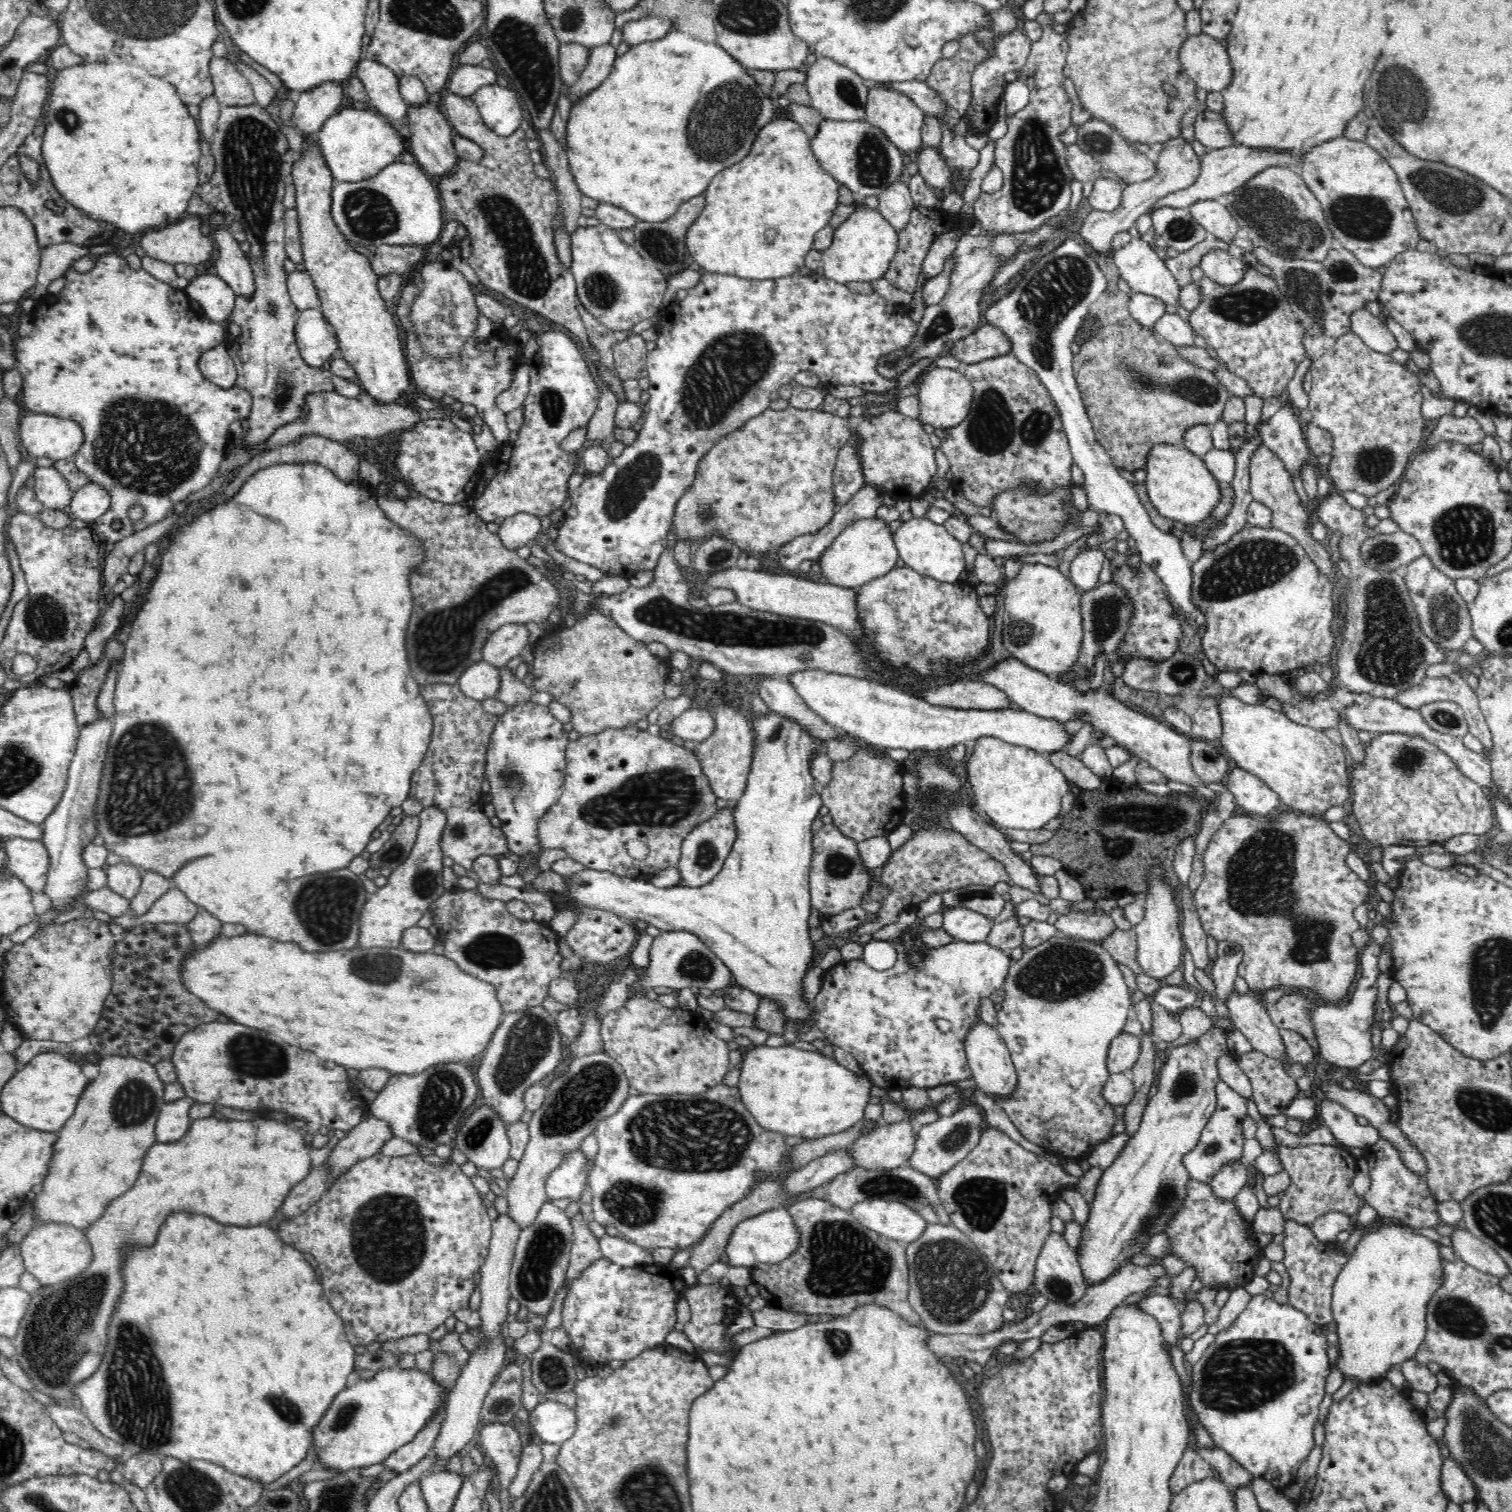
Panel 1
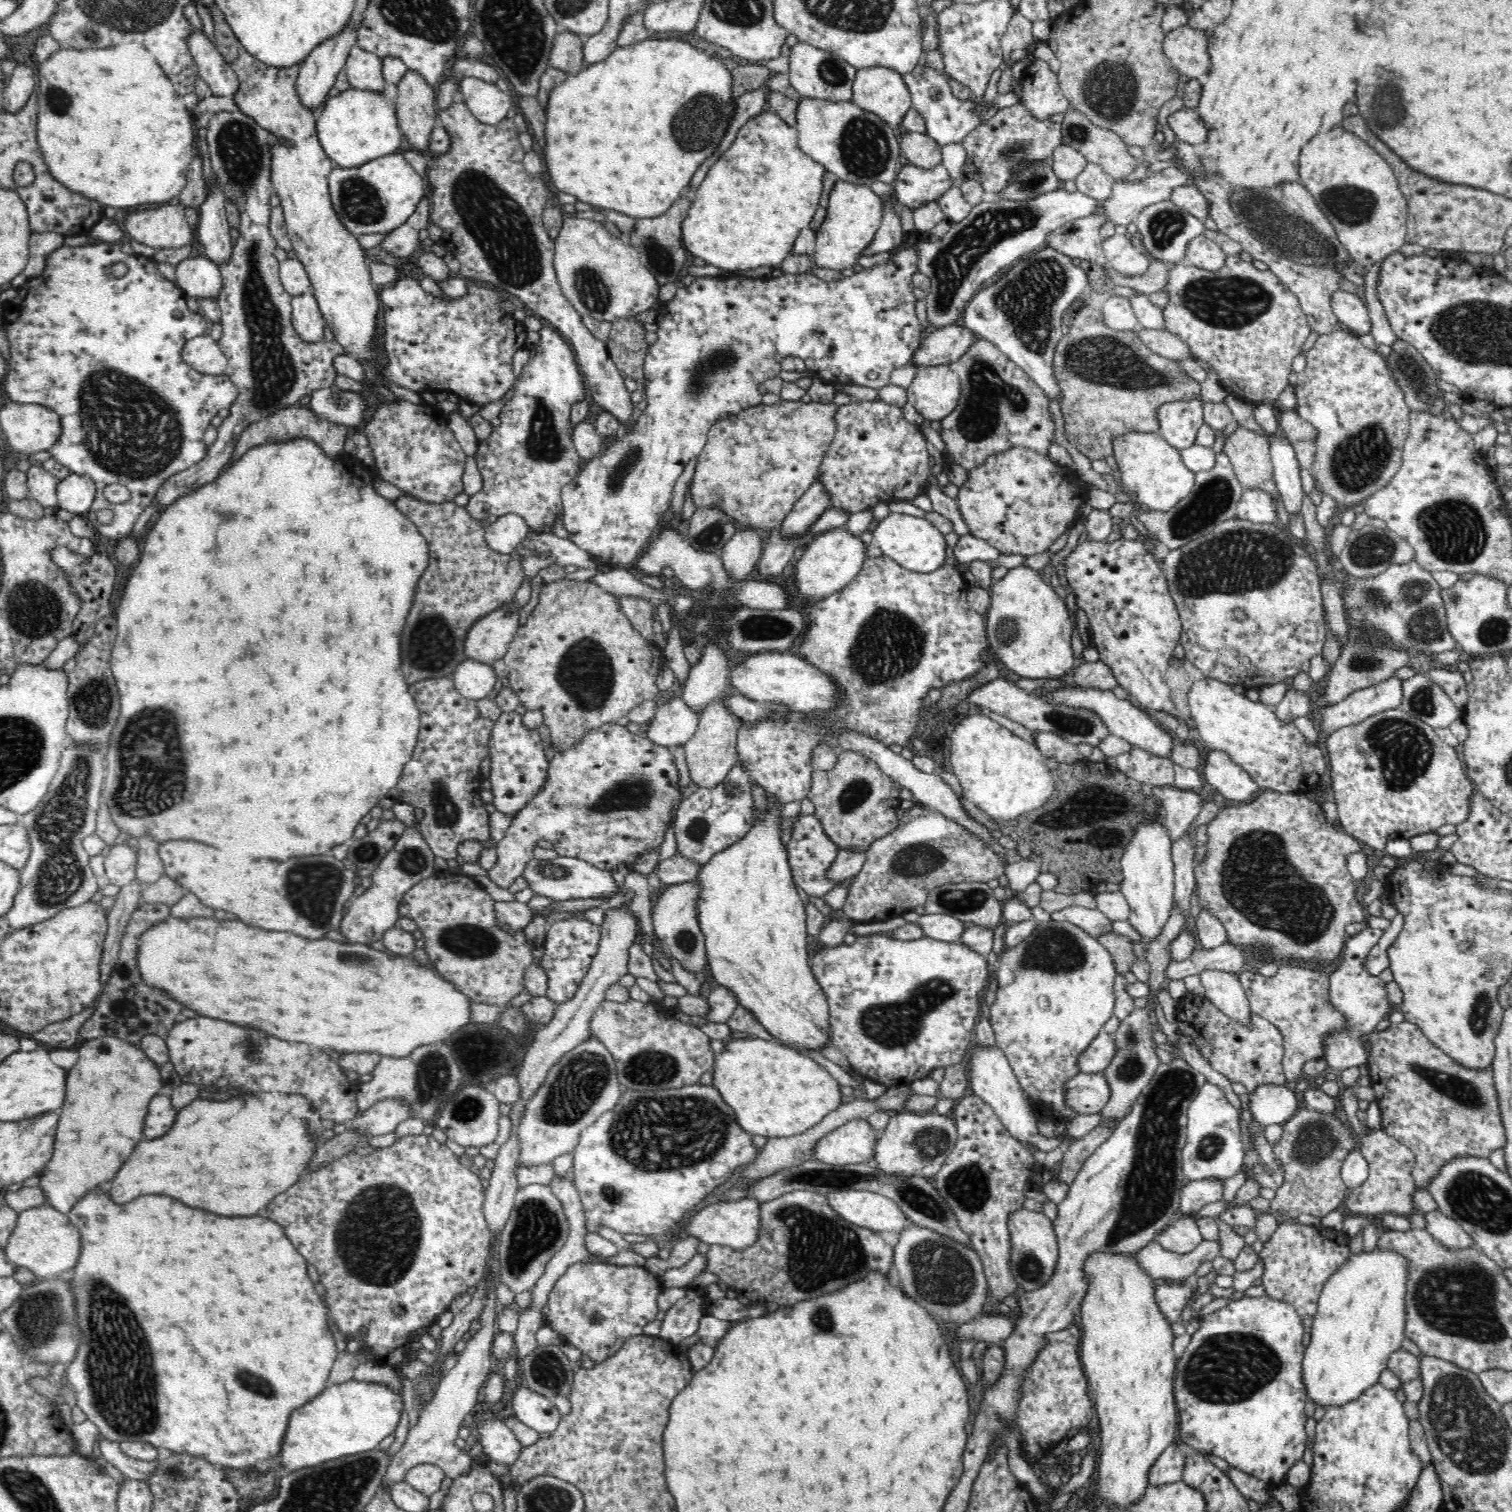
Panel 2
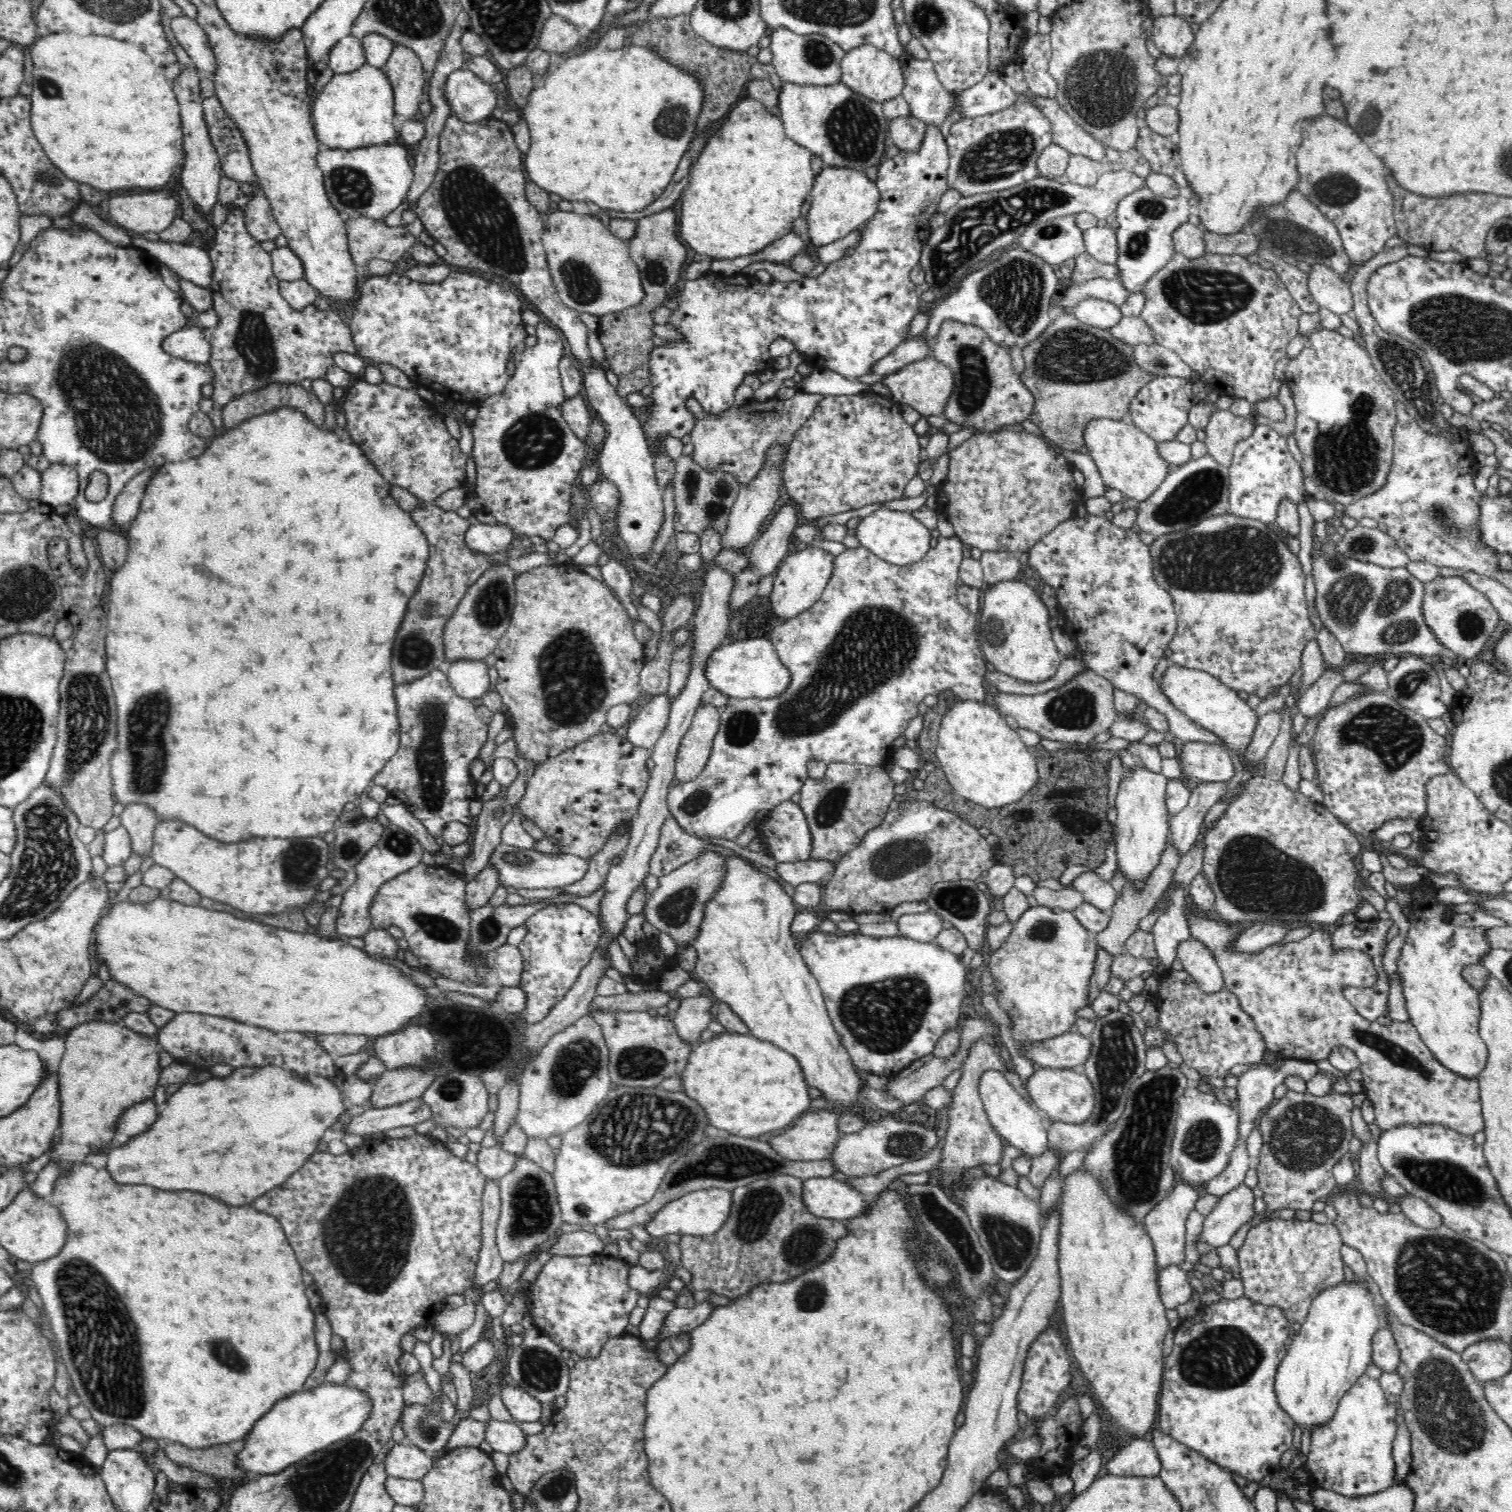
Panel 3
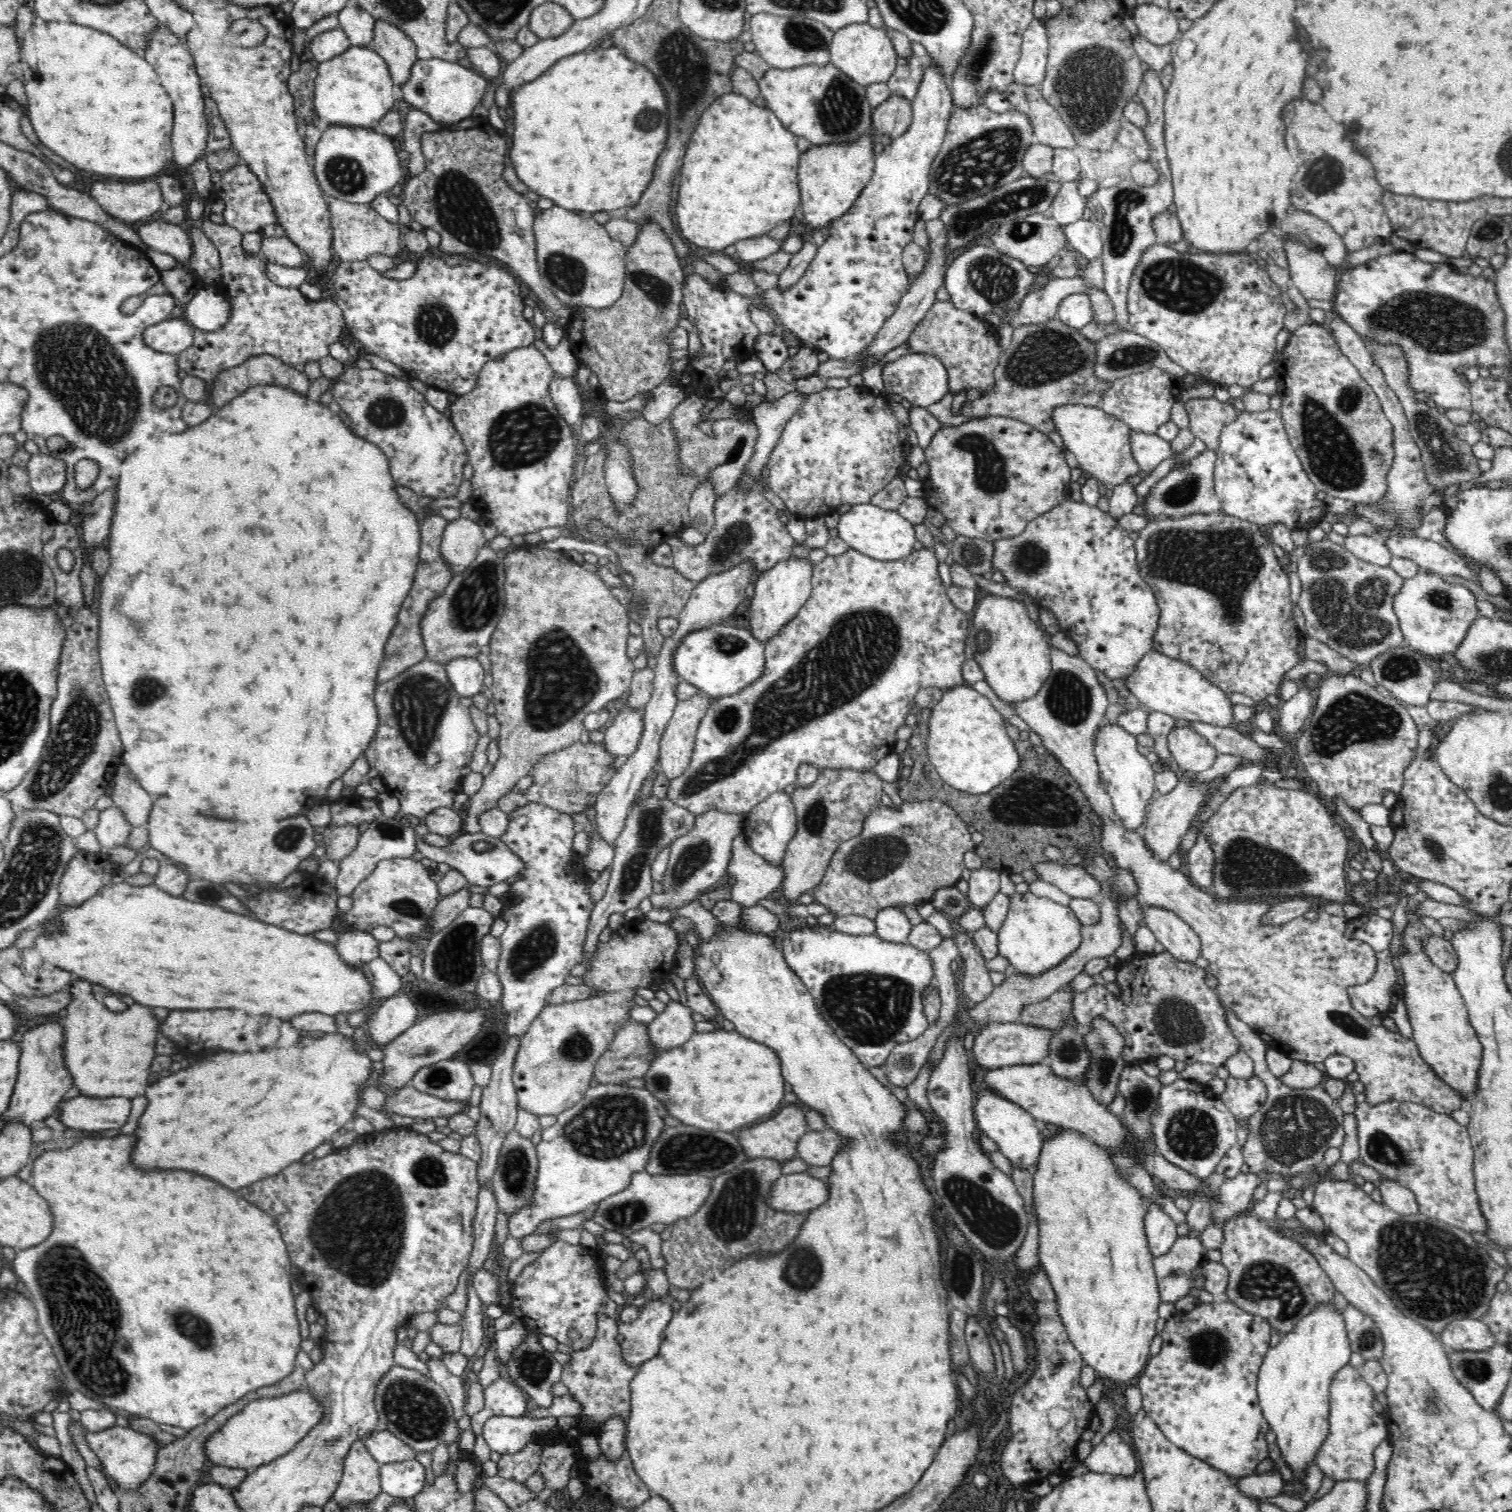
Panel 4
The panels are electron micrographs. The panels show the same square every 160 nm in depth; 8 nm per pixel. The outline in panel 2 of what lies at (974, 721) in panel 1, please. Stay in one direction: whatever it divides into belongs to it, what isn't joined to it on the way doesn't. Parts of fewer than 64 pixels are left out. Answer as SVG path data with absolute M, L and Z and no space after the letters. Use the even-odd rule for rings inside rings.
M776 649L755 651L756 656L748 656L746 662L736 666L730 674L732 684L738 692L760 704L780 703L788 708L823 711L829 709L837 697L834 681L816 671L792 652L778 652Z

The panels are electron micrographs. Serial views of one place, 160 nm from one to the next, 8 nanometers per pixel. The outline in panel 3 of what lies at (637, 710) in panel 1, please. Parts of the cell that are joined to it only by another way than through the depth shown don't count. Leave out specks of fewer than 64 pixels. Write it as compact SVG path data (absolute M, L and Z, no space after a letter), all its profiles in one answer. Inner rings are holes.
M540 566L528 574L522 574L520 578L516 578L516 601L514 611L511 613L510 622L506 628L506 632L498 639L495 645L496 652L496 670L498 670L498 684L496 684L496 692L499 698L504 700L506 704L506 714L512 722L512 726L516 728L516 744L518 744L518 752L534 762L541 763L550 757L556 756L564 750L578 746L581 742L588 740L594 736L600 729L605 729L606 714L608 710L617 704L631 704L639 698L643 693L642 685L640 685L640 674L645 664L644 645L636 639L634 634L634 622L627 613L619 599L609 590L609 588L600 580L584 574L577 568L572 566Z

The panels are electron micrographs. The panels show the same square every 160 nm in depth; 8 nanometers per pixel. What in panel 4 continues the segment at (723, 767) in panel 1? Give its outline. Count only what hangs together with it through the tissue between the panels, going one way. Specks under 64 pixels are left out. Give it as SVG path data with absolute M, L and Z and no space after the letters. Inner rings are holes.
M697 694L678 700L659 736L657 765L670 781L682 776L690 764L695 730L698 729L699 718L710 704L709 699L704 694Z

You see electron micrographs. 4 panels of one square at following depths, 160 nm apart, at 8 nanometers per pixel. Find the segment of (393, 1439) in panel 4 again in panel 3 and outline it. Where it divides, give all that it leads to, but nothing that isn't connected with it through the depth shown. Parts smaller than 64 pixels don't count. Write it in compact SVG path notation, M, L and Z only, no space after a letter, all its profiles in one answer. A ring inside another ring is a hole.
M405 1442L403 1444L396 1444L385 1460L388 1476L412 1477L420 1481L426 1476L427 1470L434 1464L435 1462L432 1461L432 1456L428 1456L420 1447Z

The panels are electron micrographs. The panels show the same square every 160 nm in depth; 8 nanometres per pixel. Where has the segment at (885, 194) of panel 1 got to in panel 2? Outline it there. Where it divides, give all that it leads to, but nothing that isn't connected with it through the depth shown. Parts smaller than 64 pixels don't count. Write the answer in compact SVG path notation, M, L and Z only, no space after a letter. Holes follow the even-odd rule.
M884 200L883 219L881 220L878 232L874 232L874 240L870 242L870 246L862 252L864 255L884 254L890 249L902 236L902 226L898 215L894 214L894 204L890 200Z

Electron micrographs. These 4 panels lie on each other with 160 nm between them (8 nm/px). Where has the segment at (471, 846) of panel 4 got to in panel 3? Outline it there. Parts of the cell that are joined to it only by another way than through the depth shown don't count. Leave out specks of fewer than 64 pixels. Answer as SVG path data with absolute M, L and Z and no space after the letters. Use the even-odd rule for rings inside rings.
M388 804L381 805L381 811L384 816L387 816L390 824L394 824L403 828L406 832L412 833L420 843L424 851L435 854L441 851L440 841L433 838L433 836L426 830L426 827L410 813L408 808L404 805L388 806ZM497 847L490 854L490 867L496 867L500 873L500 884L511 890L518 888L544 888L547 893L555 893L556 889L567 887L578 882L588 872L587 859L570 854L558 856L539 854L536 850L517 847Z

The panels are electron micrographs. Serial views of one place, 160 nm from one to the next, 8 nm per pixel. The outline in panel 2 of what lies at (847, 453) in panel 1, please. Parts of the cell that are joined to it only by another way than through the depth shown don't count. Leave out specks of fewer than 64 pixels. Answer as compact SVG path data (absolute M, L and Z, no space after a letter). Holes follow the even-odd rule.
M814 482L813 486L806 490L804 496L798 498L792 512L784 518L784 522L780 524L781 528L776 532L781 532L787 538L802 536L810 530L810 526L818 520L822 512L829 509L828 499L823 486Z

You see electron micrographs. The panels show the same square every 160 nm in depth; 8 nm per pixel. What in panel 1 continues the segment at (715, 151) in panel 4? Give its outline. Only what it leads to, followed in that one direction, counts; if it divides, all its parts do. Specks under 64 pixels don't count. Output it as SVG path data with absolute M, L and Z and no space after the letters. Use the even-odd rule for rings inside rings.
M780 116L756 130L742 160L732 161L716 173L720 180L708 186L702 212L686 230L688 256L701 266L702 272L726 273L752 280L776 280L800 272L816 232L828 226L839 204L839 182L820 166L810 150L810 140L796 122Z

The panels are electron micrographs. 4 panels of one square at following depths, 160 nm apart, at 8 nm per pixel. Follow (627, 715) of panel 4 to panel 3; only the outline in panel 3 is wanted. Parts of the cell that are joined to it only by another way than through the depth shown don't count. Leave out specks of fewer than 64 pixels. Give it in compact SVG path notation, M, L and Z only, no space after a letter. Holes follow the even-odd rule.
M662 693L640 707L636 720L632 718L628 722L627 736L624 737L634 744L634 747L652 751L668 726L673 699L669 694Z

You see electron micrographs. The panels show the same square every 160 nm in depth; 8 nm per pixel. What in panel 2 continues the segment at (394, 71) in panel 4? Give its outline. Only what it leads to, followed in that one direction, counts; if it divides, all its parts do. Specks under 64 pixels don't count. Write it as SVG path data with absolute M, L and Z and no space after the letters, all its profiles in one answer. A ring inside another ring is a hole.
M408 69L398 84L395 114L410 148L430 152L430 134L438 122L434 90L418 70Z

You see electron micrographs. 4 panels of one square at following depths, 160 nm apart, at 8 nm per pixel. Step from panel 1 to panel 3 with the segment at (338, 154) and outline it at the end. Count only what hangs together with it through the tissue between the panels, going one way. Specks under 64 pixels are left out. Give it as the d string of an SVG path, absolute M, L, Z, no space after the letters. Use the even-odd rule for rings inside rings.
M366 64L352 72L334 74L323 90L314 95L311 107L317 139L328 148L352 149L399 141L393 89L383 69Z

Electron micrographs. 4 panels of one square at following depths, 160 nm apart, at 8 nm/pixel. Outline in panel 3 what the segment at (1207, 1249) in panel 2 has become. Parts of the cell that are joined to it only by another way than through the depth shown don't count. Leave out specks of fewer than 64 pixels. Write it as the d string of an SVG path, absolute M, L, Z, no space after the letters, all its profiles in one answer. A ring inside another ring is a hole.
M1245 1184L1226 1192L1213 1211L1205 1216L1199 1240L1212 1248L1229 1244L1236 1231L1256 1214L1254 1201L1252 1189Z

